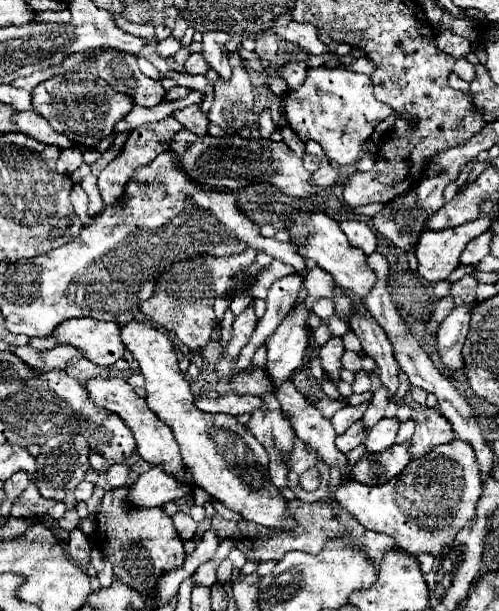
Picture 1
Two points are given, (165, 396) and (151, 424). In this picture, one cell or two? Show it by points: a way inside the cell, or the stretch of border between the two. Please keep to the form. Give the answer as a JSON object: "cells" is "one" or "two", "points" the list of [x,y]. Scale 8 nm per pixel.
{"cells":"two","points":[[145,398],[150,410],[153,410],[156,416],[172,429],[174,438],[179,444],[180,454],[186,470]]}

